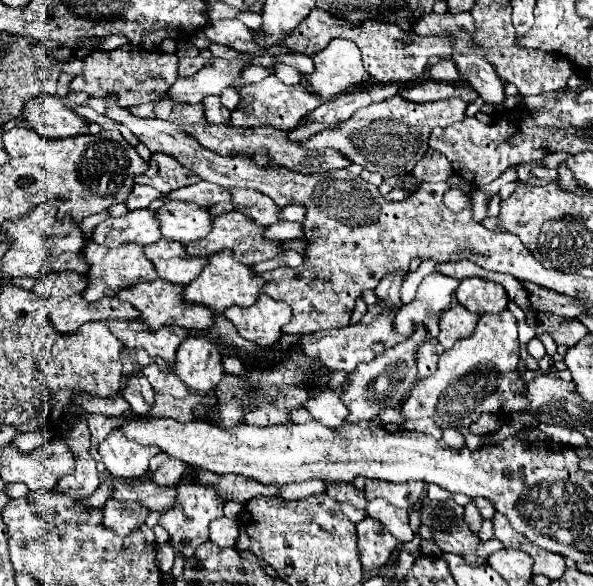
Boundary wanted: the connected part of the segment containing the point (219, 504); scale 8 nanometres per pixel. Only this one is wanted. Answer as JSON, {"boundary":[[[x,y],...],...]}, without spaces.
{"boundary":[[[188,466],[186,474],[184,474],[184,480],[180,480],[180,484],[178,484],[178,494],[176,494],[174,506],[162,510],[160,518],[158,518],[158,524],[162,528],[166,528],[166,532],[172,538],[174,548],[180,554],[184,554],[184,558],[192,556],[196,552],[196,548],[208,540],[208,524],[214,518],[220,518],[222,516],[222,508],[224,508],[224,502],[220,500],[218,490],[214,486],[206,486],[202,482],[198,484],[198,480],[194,476],[190,476],[190,474],[194,474],[194,470],[196,468]]]}

